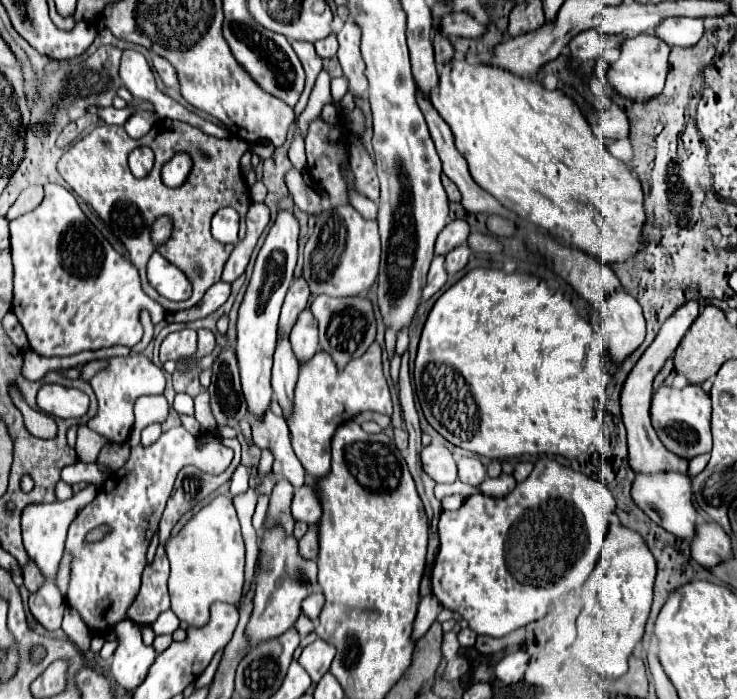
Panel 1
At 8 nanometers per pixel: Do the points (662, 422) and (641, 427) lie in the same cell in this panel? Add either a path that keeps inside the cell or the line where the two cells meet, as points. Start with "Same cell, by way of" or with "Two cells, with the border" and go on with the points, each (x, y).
Two cells, with the border (654, 392), (650, 406), (650, 418), (653, 429), (657, 432), (661, 443), (671, 453), (689, 462)

